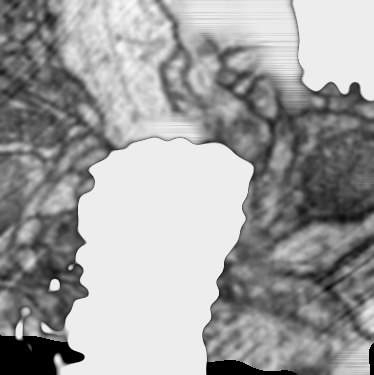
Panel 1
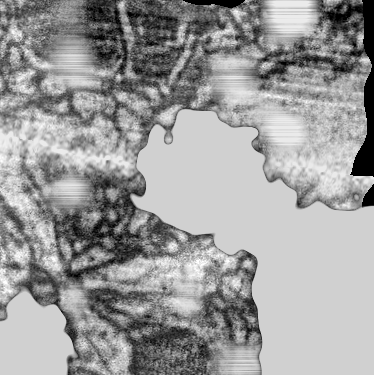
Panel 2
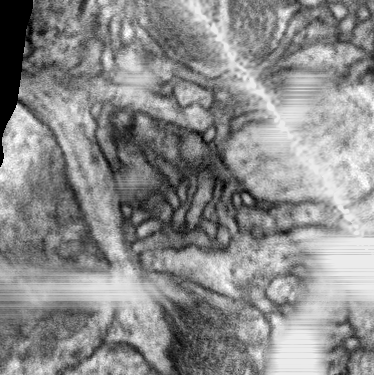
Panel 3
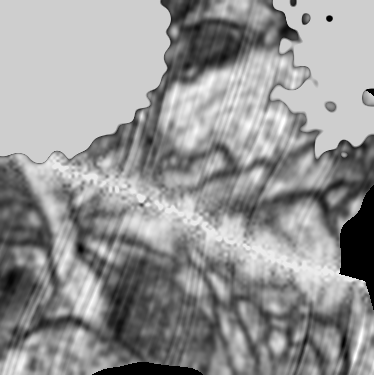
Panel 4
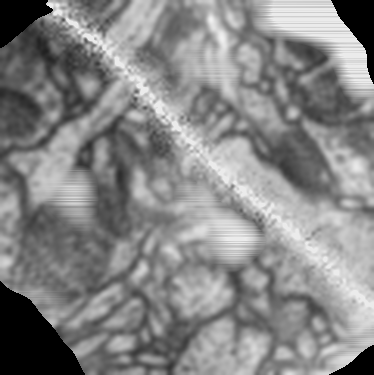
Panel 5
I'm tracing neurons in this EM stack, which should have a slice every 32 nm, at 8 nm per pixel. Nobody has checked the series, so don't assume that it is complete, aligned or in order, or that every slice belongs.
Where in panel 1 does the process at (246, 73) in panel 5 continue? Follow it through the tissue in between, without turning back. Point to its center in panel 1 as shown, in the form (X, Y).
(59, 198)

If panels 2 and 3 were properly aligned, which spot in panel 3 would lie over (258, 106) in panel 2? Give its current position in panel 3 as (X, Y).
(343, 103)

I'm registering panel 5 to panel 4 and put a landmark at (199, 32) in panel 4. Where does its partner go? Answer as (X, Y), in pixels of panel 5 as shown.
(301, 141)

